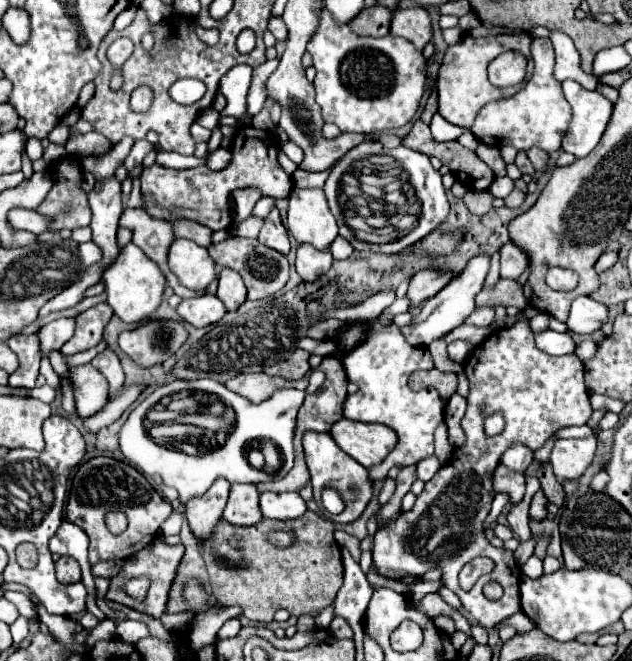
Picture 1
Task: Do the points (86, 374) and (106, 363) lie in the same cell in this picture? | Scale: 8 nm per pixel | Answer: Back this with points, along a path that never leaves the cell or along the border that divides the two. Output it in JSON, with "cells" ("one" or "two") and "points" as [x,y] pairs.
{"cells":"two","points":[[91,363],[92,366],[94,366],[94,368],[97,368],[100,372],[102,372],[102,374],[104,374],[106,380],[108,381],[109,401]]}

